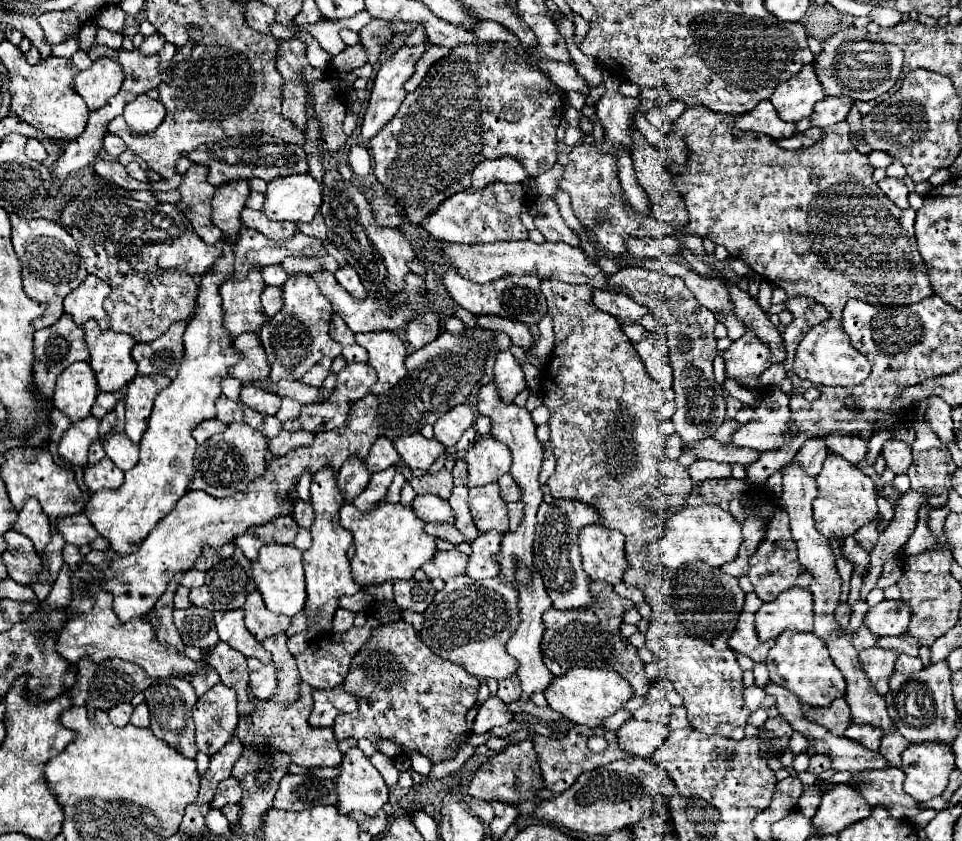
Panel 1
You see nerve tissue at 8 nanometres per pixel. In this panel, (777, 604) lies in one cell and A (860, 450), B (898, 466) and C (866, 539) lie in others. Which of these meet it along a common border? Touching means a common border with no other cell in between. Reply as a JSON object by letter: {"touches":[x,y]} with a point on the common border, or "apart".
{"A":"apart","B":"apart","C":"apart"}

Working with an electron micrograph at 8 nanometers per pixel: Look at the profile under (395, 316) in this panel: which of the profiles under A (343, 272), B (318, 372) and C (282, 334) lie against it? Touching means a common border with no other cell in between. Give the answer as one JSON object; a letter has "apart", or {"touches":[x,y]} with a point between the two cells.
{"A":{"touches":[346,289]},"B":"apart","C":{"touches":[323,293]}}

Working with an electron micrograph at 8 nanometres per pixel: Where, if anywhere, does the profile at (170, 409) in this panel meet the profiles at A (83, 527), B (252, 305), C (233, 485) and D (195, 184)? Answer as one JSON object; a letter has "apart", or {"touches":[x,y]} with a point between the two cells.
{"A":{"touches":[91,522]},"B":{"touches":[222,311]},"C":{"touches":[193,467]},"D":{"touches":[213,220]}}

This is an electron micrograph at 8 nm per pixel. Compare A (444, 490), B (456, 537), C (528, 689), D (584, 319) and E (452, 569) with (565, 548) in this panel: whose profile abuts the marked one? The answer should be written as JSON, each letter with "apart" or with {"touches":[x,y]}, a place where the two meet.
{"A":"apart","B":"apart","C":{"touches":[544,585]},"D":{"touches":[583,501]},"E":"apart"}

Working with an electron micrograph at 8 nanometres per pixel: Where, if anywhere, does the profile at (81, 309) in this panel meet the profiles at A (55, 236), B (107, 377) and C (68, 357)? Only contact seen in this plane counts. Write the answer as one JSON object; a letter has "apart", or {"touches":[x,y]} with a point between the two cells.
{"A":{"touches":[72,290]},"B":{"touches":[97,323]},"C":{"touches":[73,318]}}

